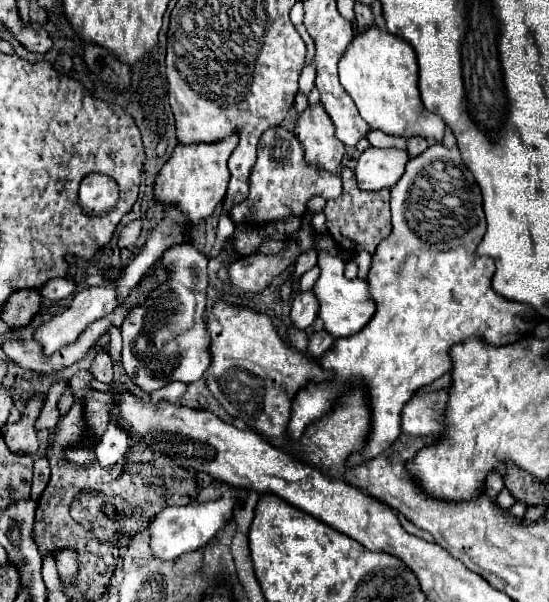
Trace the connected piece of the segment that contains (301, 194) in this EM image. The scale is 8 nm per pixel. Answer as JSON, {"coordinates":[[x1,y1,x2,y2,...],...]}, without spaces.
{"coordinates":[[270,128,260,136,258,142,258,160,254,164,254,168,250,170,250,194,244,200,244,204,236,204,228,216,232,218,232,222,236,224,266,224,266,222,274,222,274,220,286,220,290,216,302,216,306,210,306,204,312,196,322,196,324,200,332,200,338,198,342,192,342,180,338,174,334,172,326,172,322,168,316,168,314,164,308,164,304,160,304,148,300,144,300,140,286,128]]}

